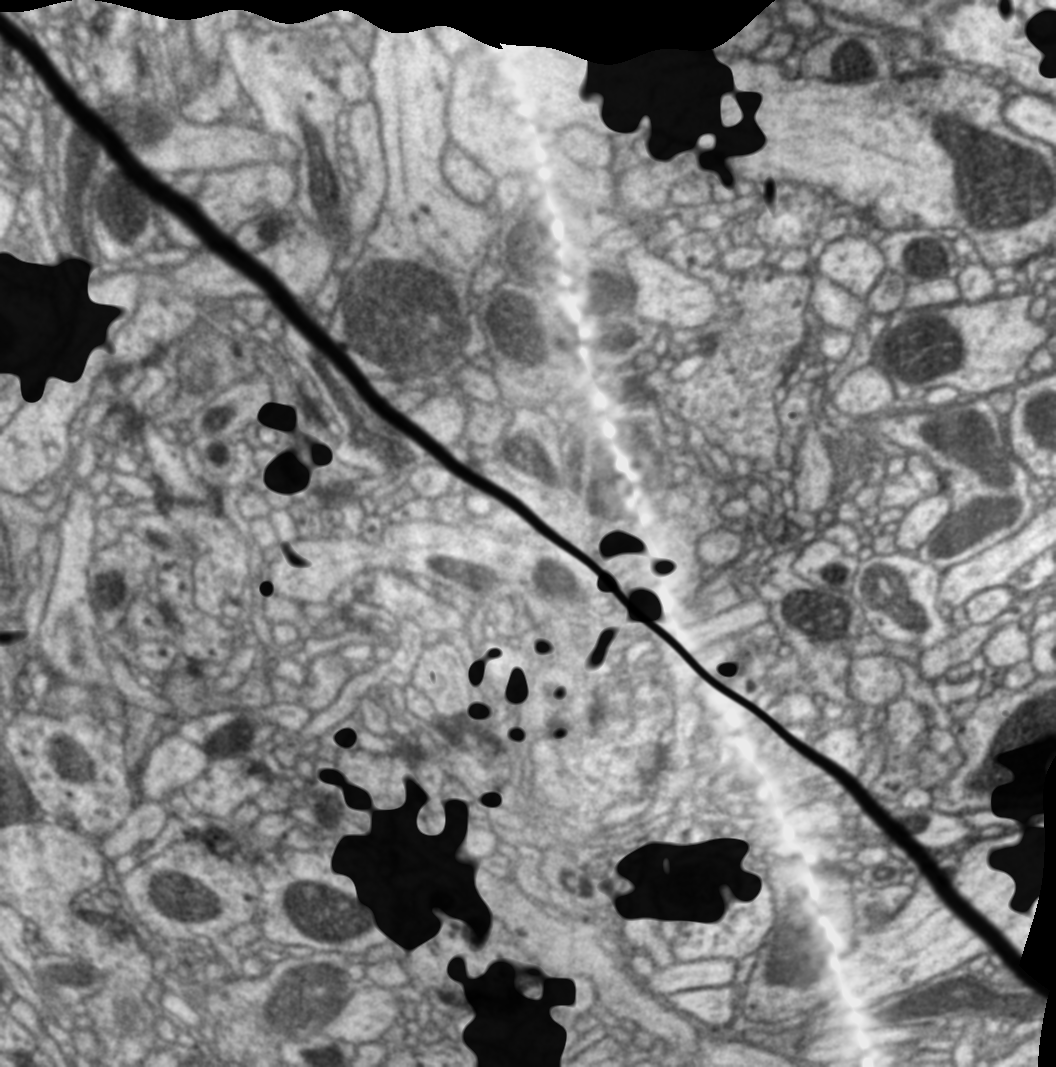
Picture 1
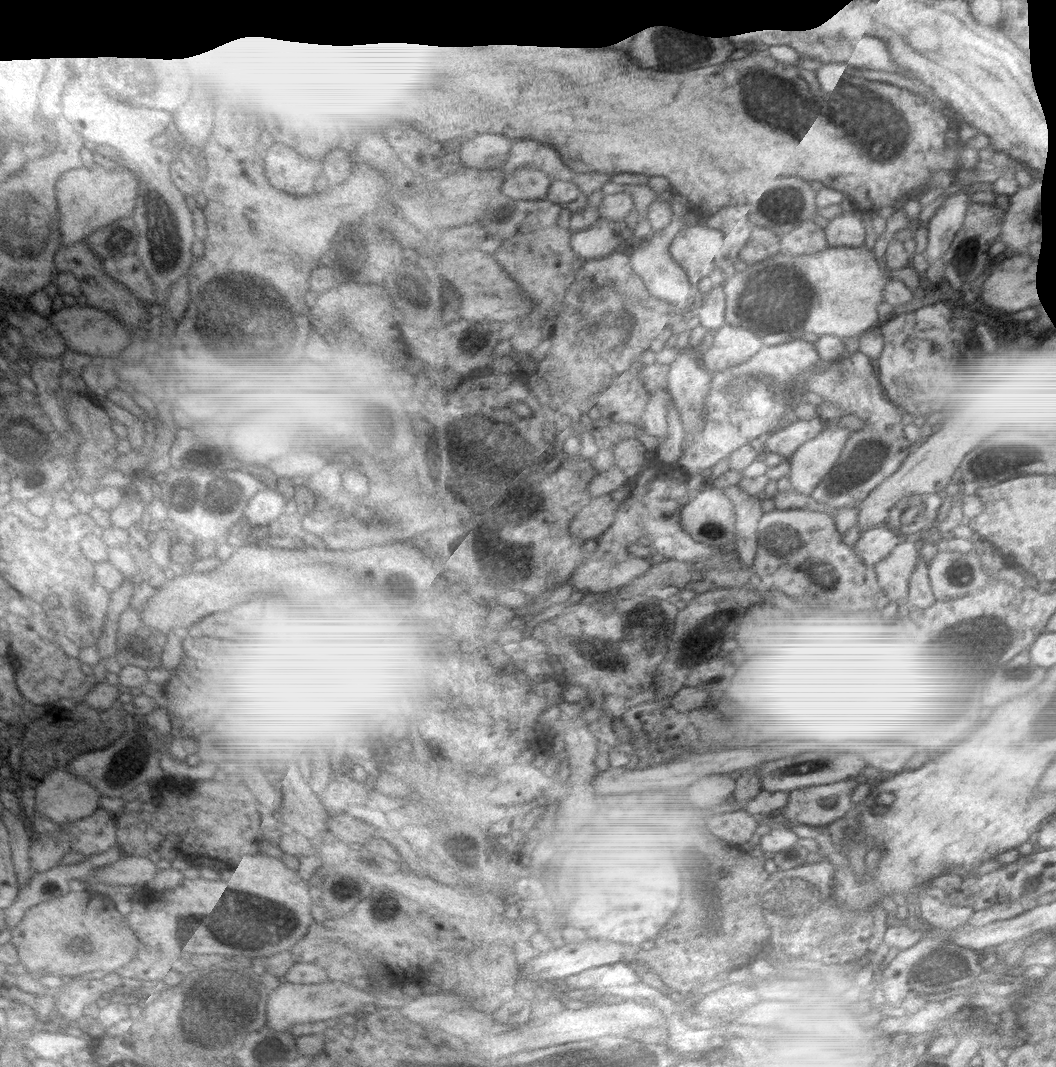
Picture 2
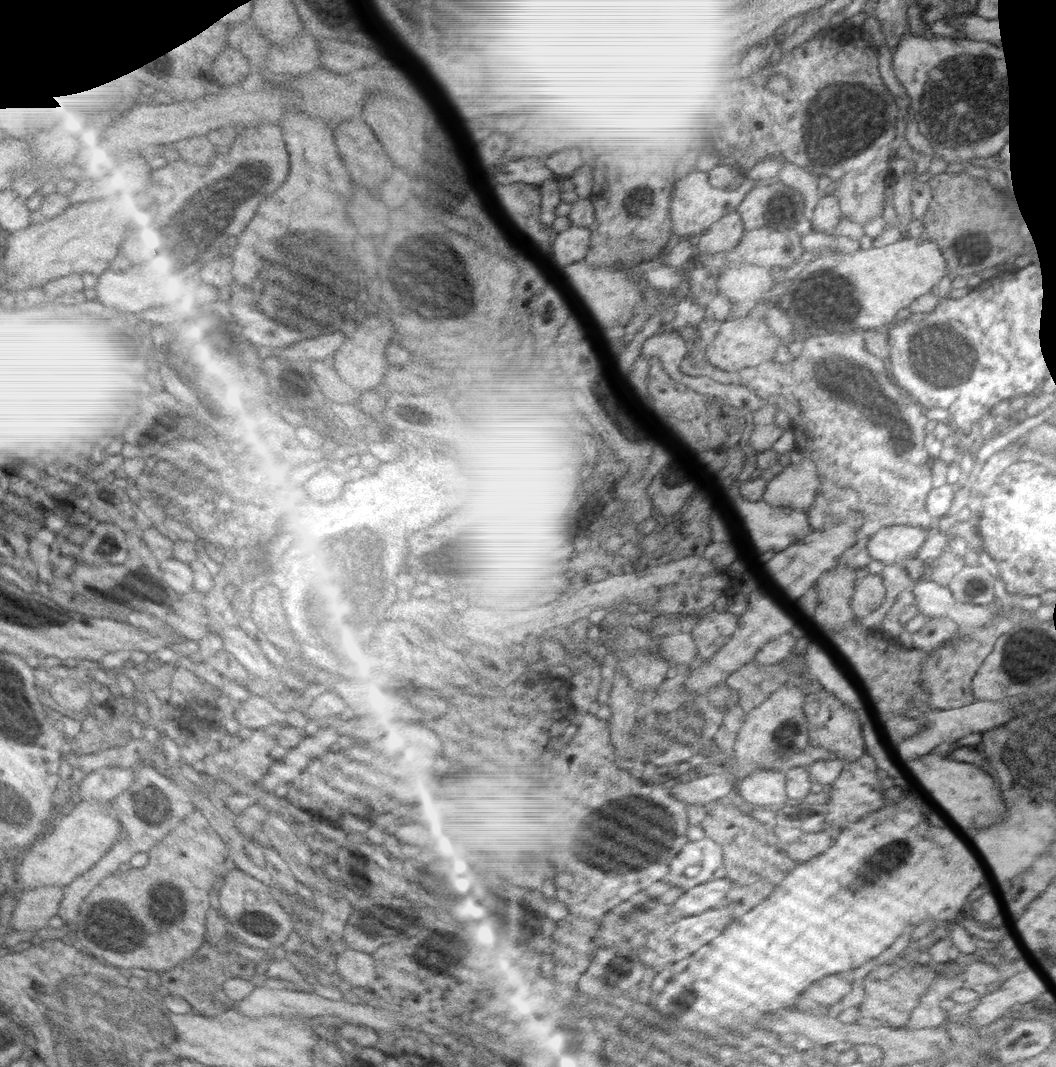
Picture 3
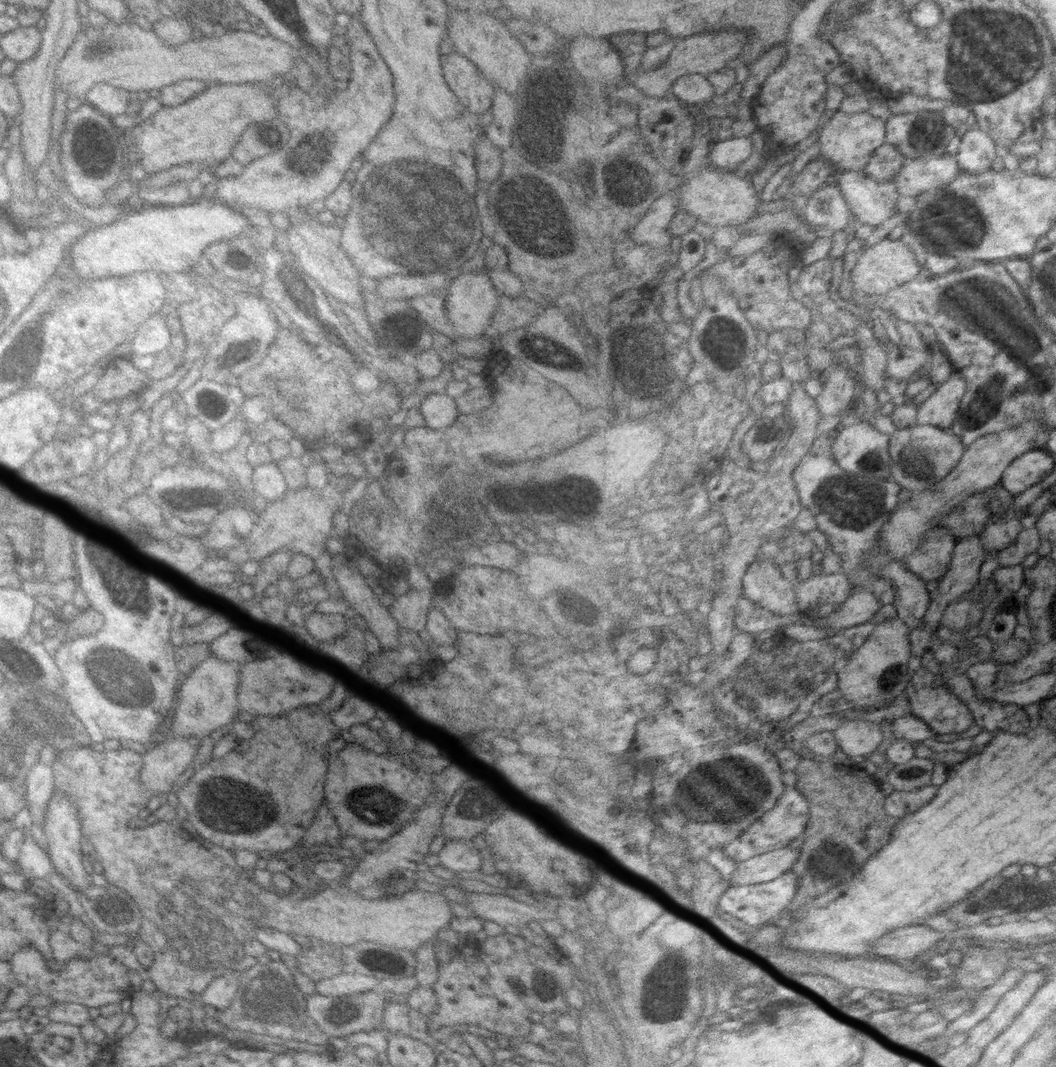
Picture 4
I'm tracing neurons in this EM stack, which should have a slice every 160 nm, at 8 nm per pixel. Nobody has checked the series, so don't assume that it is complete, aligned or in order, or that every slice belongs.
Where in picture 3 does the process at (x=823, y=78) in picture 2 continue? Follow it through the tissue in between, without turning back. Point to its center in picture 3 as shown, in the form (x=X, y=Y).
(x=970, y=97)

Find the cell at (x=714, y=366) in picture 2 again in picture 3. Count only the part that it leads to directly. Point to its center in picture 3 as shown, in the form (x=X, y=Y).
(x=743, y=343)

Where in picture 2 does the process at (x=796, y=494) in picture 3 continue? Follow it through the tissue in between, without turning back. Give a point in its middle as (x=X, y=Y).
(x=813, y=463)

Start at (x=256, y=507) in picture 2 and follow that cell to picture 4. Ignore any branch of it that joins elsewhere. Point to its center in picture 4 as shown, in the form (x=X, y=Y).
(x=438, y=411)

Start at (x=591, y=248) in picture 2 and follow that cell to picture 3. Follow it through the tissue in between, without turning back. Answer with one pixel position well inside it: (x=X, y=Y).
(x=572, y=245)

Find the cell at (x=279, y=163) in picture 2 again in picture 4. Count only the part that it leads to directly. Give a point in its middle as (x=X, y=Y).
(x=471, y=89)

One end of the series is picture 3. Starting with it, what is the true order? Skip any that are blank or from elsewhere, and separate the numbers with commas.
3, 4, 1, 2

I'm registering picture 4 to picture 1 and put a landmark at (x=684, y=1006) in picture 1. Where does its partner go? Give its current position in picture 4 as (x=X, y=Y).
(x=725, y=911)

